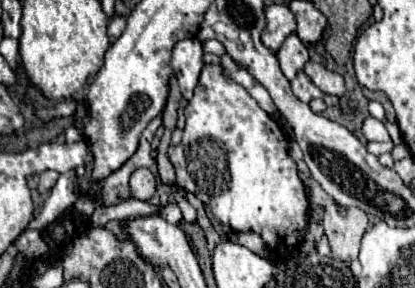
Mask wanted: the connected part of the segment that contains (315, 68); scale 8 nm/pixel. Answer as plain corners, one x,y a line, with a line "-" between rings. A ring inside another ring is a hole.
308,62
304,66
306,76
324,92
324,94
336,94
336,96
344,96
348,92
344,76
340,76
338,72
328,70
324,64
318,62

